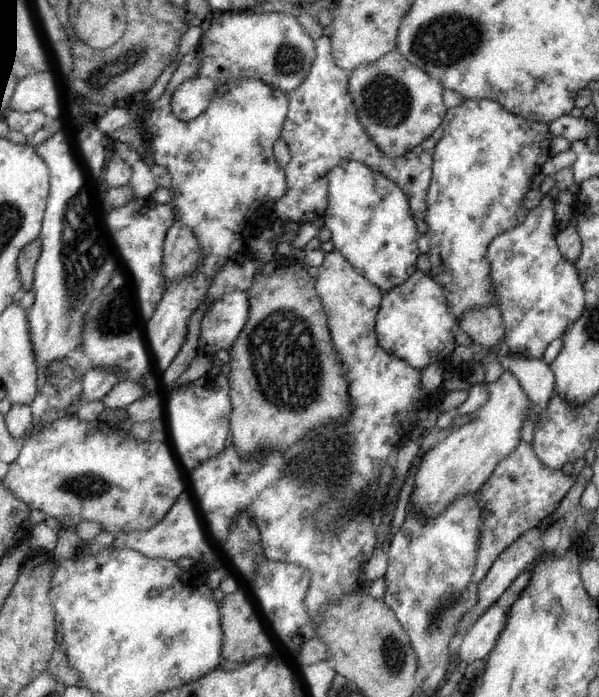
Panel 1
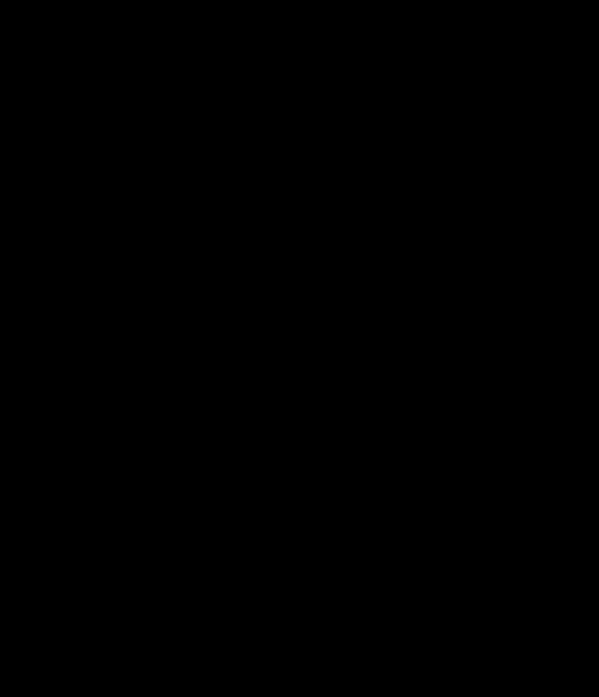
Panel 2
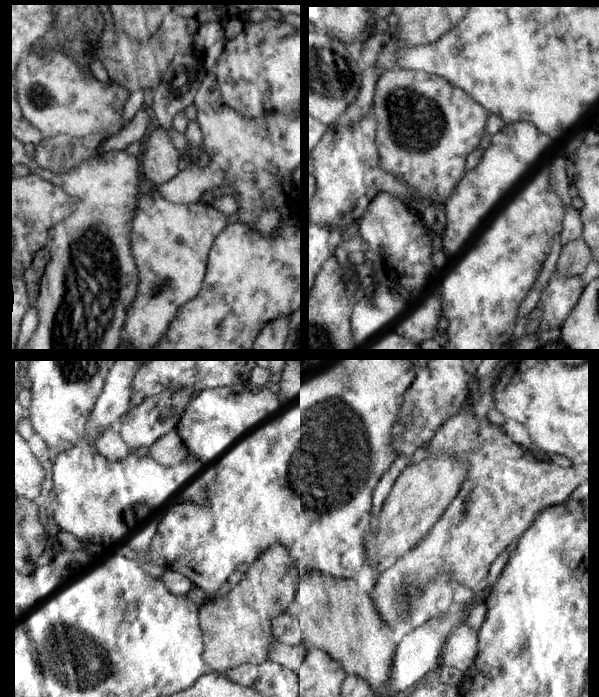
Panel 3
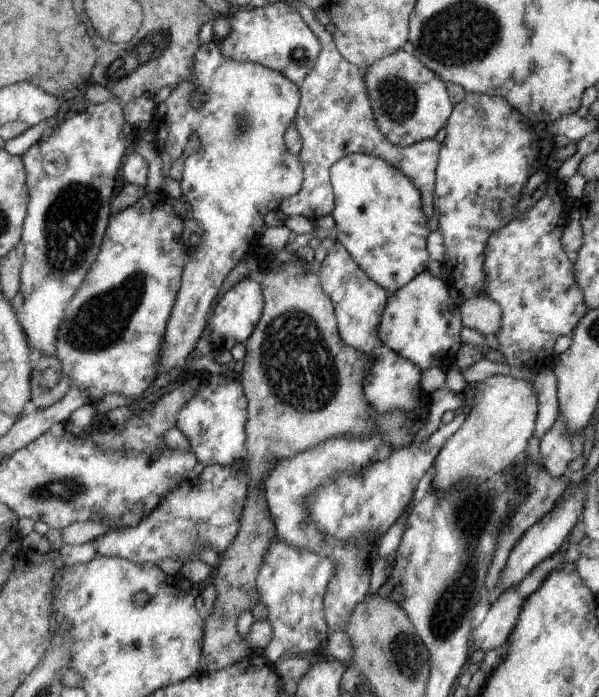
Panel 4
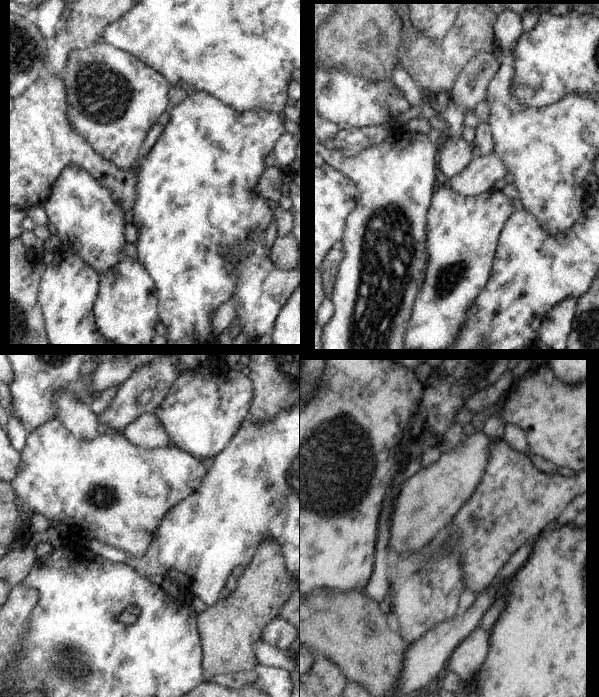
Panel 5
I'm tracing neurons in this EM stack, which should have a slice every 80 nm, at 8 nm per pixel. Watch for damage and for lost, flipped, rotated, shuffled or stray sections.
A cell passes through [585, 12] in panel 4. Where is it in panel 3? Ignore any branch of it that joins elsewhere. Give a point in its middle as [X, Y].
[529, 52]

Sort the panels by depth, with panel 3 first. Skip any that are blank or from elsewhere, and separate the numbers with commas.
3, 5, 1, 4

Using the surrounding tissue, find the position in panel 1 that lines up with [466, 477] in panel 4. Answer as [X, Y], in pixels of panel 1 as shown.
[458, 480]

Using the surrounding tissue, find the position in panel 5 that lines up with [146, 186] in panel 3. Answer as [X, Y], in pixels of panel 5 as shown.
[440, 176]

